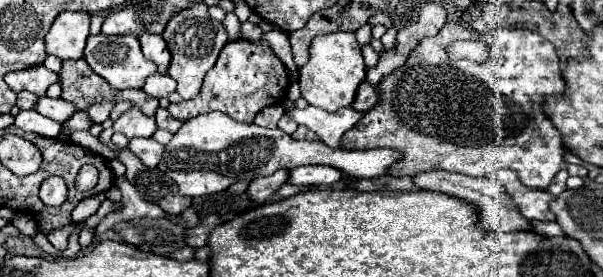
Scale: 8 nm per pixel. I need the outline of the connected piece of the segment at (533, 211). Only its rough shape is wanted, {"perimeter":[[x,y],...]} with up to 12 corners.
{"perimeter":[[515,174],[511,192],[519,212],[529,220],[555,220],[549,192],[523,186]]}

